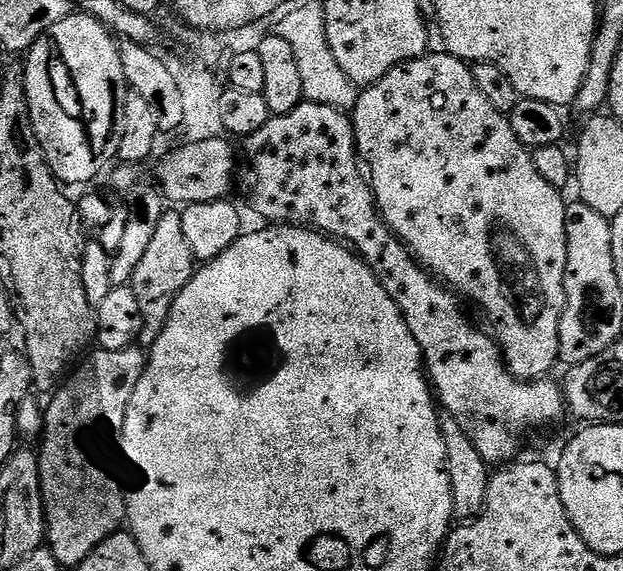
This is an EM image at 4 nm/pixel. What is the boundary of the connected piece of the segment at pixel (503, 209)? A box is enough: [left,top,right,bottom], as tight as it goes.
[352,52,568,380]

